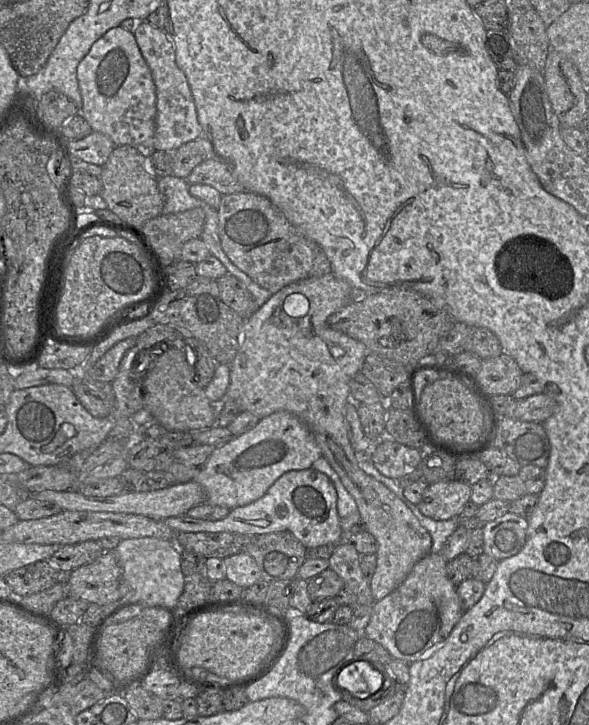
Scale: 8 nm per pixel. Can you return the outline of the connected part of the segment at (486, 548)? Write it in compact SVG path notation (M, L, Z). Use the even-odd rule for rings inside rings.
M512 512L482 525L483 552L498 561L516 555L526 542L528 519Z

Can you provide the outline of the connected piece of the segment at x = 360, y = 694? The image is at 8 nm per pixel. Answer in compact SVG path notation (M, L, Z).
M353 660L339 670L335 685L356 698L367 699L382 687L382 674L370 662Z

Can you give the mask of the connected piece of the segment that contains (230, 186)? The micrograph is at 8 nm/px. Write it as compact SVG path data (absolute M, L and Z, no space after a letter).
M205 159L186 178L188 184L203 184L215 188L220 194L234 194L245 191L232 176L229 169L220 161Z

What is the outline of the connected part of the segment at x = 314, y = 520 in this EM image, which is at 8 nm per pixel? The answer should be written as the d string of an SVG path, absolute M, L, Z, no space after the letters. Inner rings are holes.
M313 468L284 473L264 496L248 505L230 509L222 520L205 521L182 515L169 517L164 522L174 532L267 534L289 531L306 549L327 544L337 545L342 535L335 487L325 474Z

